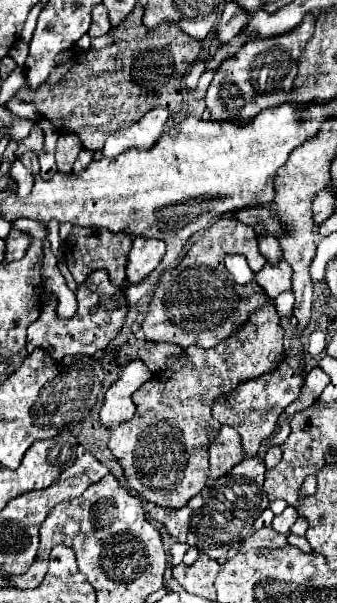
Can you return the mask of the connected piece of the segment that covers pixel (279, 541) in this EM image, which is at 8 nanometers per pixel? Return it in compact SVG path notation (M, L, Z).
M263 527L259 531L255 531L247 541L247 547L251 549L279 549L287 545L287 537L281 533L275 533L271 527Z

